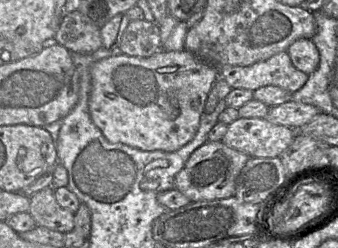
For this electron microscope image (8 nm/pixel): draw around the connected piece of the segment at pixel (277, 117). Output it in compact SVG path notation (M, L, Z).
M291 100L281 105L270 107L266 119L271 123L298 130L320 112L313 105Z

